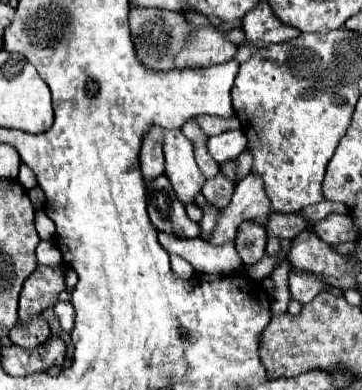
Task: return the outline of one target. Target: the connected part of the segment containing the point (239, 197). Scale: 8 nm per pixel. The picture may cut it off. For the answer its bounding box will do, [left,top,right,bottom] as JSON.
[209,173,269,247]

